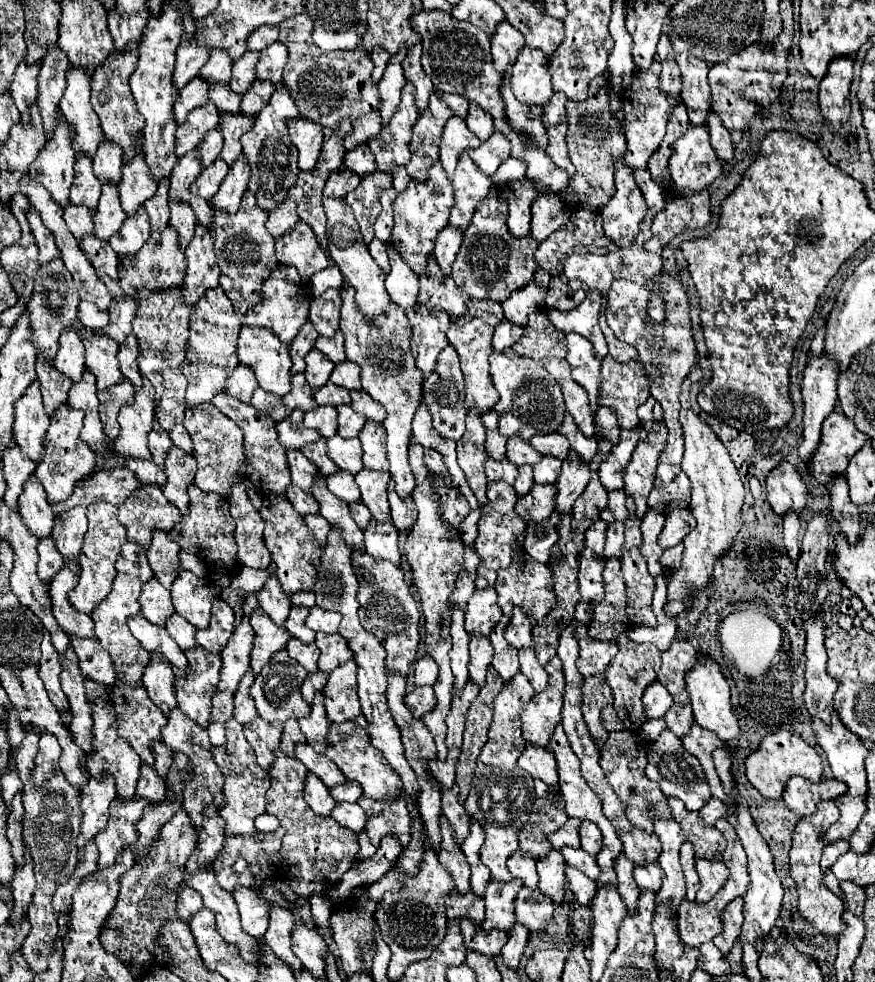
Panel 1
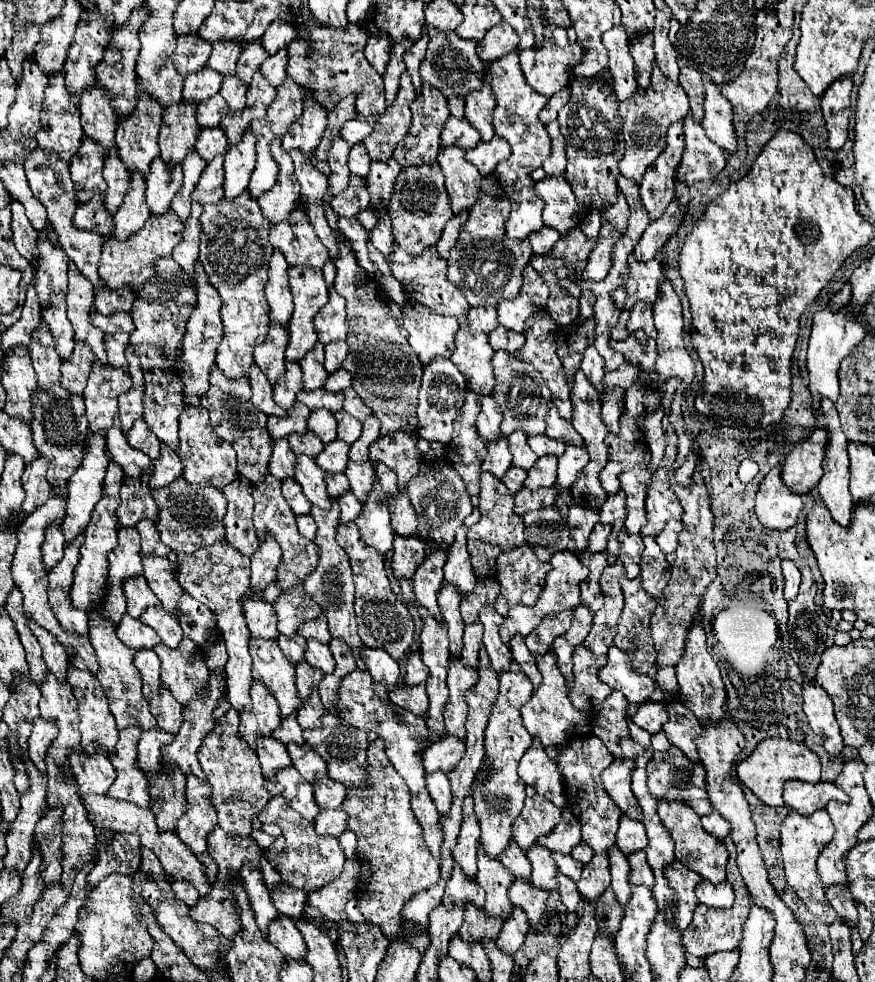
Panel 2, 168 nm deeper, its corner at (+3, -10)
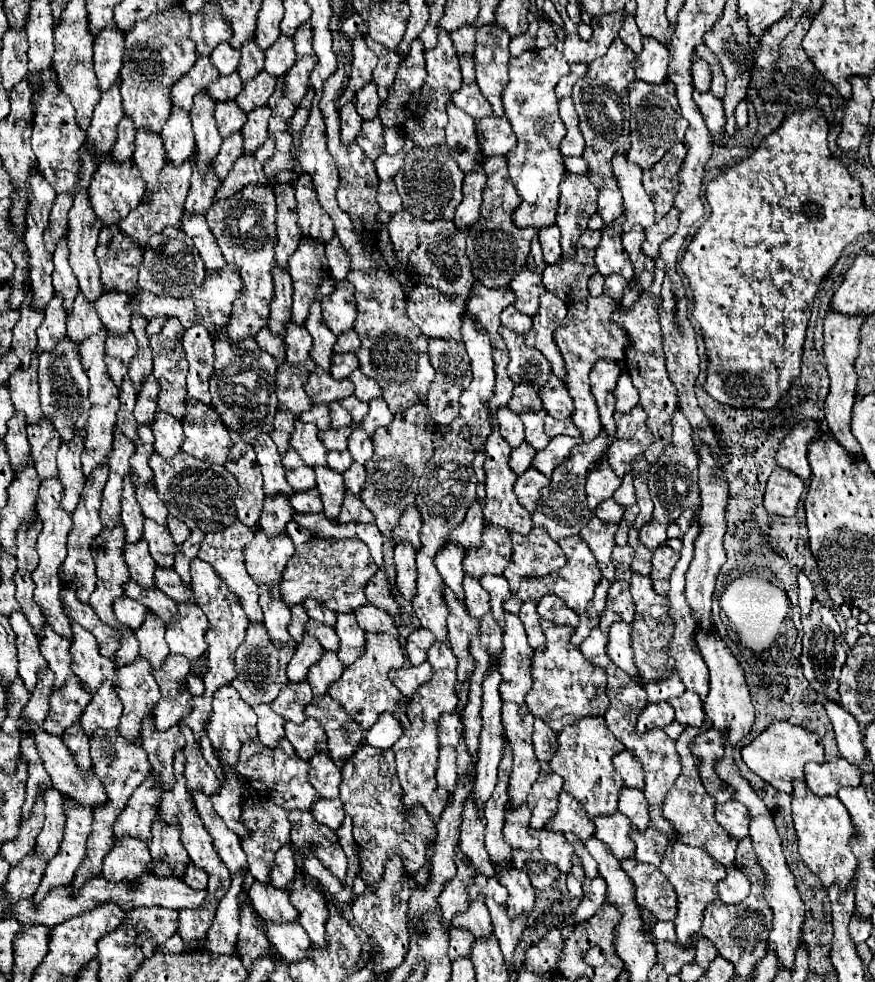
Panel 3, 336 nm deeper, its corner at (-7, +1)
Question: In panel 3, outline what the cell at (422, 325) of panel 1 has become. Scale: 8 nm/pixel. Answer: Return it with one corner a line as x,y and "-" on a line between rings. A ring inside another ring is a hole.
415,285
407,299
407,315
419,325
427,339
461,341
465,315
463,297
443,297
443,293
429,285

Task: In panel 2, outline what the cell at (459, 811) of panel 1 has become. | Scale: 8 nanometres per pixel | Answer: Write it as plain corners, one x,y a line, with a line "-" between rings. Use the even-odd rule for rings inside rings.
431,772
425,776
425,780
427,780
427,790
431,794
431,800
437,808
437,812
439,814
447,812
449,804
451,804
451,786
449,786
445,772

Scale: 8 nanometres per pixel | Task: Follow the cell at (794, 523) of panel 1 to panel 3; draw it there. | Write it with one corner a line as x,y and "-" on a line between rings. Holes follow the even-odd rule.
801,571
797,575
797,583
799,583
799,607
803,613
809,613
811,611
811,601
815,597
815,589
809,581
809,577
805,575
805,571

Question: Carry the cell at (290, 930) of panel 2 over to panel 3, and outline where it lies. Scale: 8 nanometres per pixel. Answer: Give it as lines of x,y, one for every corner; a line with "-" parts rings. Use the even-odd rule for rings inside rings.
255,881
253,887
249,889
249,897
255,911
267,921
275,921
275,923
299,921
299,913
295,913
295,907
289,901
289,893
275,889
273,885
263,885

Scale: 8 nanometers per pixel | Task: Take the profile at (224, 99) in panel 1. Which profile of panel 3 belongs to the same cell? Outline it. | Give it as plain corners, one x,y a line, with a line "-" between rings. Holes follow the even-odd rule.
249,41
249,43
243,45
243,49
241,49
241,63
237,67
237,73
239,73
243,83
251,81
251,77
255,77
255,73
261,73
263,59
265,59
265,55
255,45
255,41

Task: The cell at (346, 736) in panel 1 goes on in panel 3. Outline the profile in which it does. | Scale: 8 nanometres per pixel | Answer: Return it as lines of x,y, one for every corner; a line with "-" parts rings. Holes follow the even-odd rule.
329,695
313,699
307,705
307,715
315,717
329,737
329,755
333,761
343,761
353,755
353,743
365,739
365,729

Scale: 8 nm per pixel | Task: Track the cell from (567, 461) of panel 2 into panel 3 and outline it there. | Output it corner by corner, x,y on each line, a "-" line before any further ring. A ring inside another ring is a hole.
605,294
599,297
589,295
583,303
568,305
565,323
555,331
555,343
561,349
567,365
567,389
575,403
573,423
581,431
583,441
593,441
599,435
599,413
597,413
595,397
591,397
589,371
595,365
595,361
601,357
623,359
623,353
627,347
627,335
617,325
611,325
611,313
615,309
617,309
617,303

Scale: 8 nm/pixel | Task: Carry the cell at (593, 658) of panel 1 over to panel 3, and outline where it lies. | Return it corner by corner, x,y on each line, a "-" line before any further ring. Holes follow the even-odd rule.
593,629
589,633
589,637
581,643
581,653
585,655
587,661
591,661
595,667
601,667
601,669
607,669
611,667
611,659
607,657
605,653
605,647
607,647
607,635
601,633
599,629

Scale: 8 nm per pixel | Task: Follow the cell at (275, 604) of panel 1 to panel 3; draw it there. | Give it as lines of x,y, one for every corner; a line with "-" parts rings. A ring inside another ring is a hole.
265,497
263,503
263,515
261,515
261,527
267,533
267,537
283,537
287,533
287,523
293,519
293,509
287,497

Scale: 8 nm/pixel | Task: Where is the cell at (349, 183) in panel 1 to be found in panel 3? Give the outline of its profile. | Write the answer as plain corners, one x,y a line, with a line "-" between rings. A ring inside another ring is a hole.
353,101
345,103
339,109
339,119
341,119
341,141
343,141
343,145
355,143
355,137
359,135
359,129
361,129
363,119
357,115

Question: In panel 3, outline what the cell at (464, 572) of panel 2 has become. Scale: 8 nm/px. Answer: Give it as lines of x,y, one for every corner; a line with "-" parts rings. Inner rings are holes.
475,501
469,511
465,521
451,531
451,541
455,541
455,545
463,545
463,549
479,549
479,541
481,541
481,533
483,533
483,507
479,501

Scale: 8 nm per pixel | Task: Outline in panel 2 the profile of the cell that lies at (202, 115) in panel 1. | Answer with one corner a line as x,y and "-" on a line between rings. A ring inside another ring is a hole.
217,94
217,96
211,96
209,100
203,100
197,104
195,118
201,128
207,128
207,126
217,126
227,112
229,112
229,106
227,106
225,98
221,94

